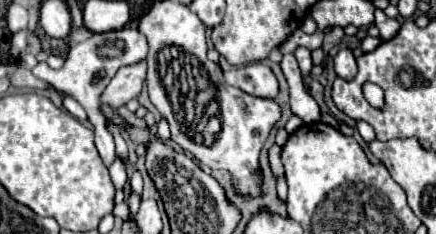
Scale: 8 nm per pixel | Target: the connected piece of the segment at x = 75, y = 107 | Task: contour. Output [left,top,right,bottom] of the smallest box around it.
[63,96,87,122]

